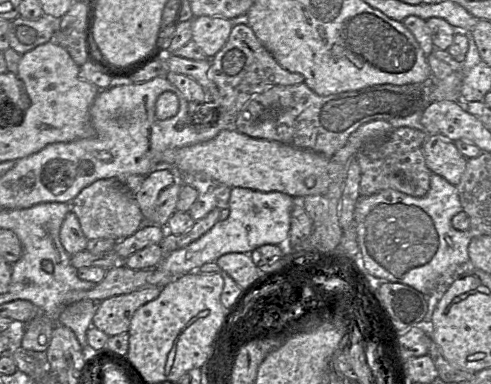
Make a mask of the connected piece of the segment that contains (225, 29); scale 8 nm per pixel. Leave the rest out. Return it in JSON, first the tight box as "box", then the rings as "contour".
{"box":[192,17,233,59],"contour":[[[194,17],[192,25],[192,41],[203,51],[208,59],[212,59],[225,45],[233,26],[224,17]]]}

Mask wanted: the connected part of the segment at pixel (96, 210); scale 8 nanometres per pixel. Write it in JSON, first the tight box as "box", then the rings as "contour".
{"box":[72,179,144,241],"contour":[[[118,179],[97,180],[82,189],[72,201],[72,212],[88,240],[110,238],[119,241],[134,234],[144,224],[135,195]]]}

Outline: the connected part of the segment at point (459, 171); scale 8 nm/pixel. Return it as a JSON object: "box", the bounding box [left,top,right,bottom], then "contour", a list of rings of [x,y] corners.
{"box":[423,135,468,186],"contour":[[[428,135],[423,144],[423,155],[431,173],[454,186],[459,184],[468,159],[458,151],[452,140],[443,135]]]}

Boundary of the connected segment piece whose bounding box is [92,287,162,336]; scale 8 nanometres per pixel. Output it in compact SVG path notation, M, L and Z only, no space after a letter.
M148 287L102 300L92 319L92 326L109 336L128 333L134 313L142 305L156 299L161 289L161 287Z

